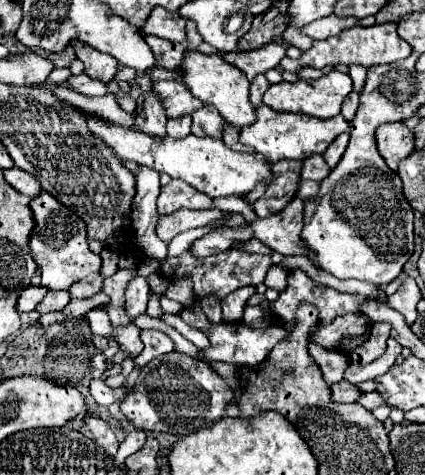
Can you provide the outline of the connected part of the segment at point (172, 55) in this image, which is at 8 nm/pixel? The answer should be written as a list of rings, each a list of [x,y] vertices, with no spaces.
[[[163,40],[163,54],[157,56],[157,66],[161,68],[177,68],[181,62],[183,62],[183,56],[185,56],[185,48],[183,44],[173,44],[173,42],[167,42]]]

